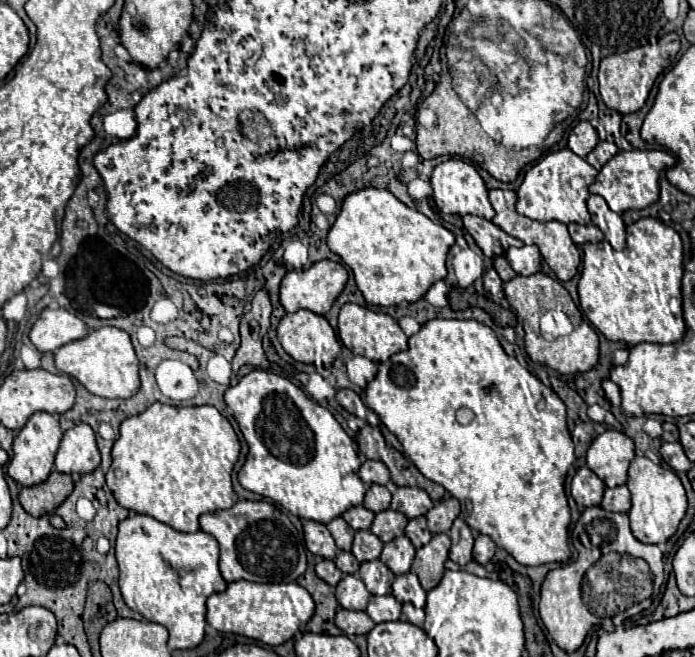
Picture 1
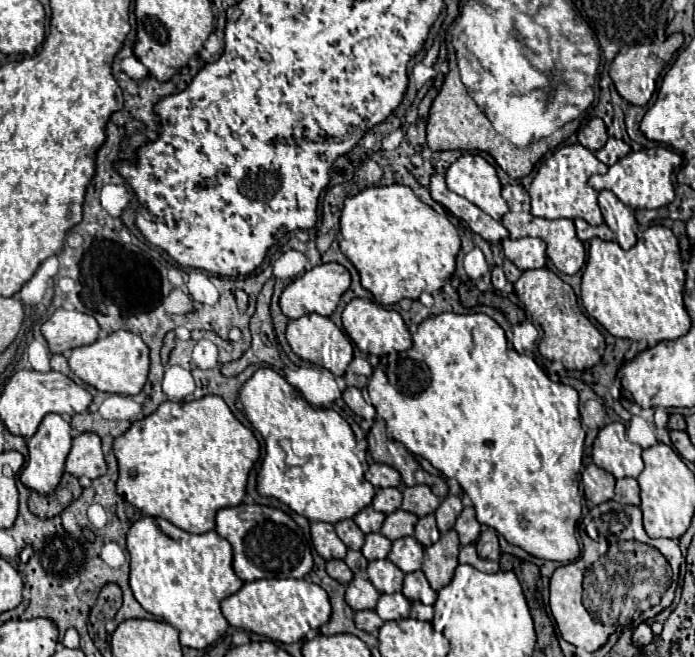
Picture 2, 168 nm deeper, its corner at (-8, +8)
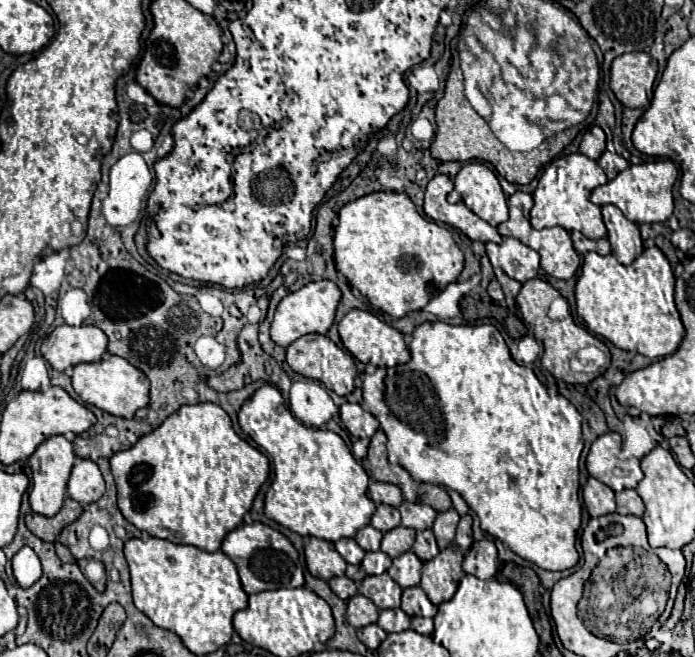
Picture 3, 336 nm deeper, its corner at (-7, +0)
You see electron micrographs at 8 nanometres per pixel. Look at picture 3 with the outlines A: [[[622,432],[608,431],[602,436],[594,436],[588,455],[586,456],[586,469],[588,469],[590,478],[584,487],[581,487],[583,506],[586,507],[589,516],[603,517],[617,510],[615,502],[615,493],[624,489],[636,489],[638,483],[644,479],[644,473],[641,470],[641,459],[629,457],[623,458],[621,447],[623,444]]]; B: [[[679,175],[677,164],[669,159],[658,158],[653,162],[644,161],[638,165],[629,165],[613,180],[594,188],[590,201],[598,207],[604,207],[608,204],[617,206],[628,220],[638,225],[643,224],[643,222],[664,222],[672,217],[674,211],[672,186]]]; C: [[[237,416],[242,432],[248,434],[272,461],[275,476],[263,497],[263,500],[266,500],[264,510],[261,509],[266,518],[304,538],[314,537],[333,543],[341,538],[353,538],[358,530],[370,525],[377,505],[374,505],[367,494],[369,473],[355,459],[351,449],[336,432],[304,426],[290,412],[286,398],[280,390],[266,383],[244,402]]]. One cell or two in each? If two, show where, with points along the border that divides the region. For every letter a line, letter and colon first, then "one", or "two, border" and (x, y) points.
A: two, border (590, 477), (595, 477), (615, 492)
B: one
C: one

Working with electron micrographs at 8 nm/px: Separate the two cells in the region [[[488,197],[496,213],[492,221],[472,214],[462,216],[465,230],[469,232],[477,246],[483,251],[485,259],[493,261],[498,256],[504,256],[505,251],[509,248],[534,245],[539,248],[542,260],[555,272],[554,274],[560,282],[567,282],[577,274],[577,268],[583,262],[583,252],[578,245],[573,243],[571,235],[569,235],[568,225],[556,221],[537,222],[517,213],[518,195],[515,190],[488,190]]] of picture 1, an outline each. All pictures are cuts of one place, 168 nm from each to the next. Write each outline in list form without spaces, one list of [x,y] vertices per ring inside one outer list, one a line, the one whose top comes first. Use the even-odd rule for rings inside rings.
[[[488,190],[488,197],[496,213],[492,218],[495,226],[501,228],[503,232],[509,234],[512,238],[518,238],[521,242],[524,242],[524,245],[537,246],[541,252],[542,260],[555,272],[554,274],[560,282],[567,282],[577,274],[577,268],[583,262],[583,252],[581,252],[578,245],[573,243],[571,235],[569,235],[568,225],[556,221],[537,222],[517,213],[518,195],[515,190]]]
[[[464,214],[462,221],[465,230],[469,232],[477,246],[483,251],[485,259],[489,259],[489,261],[493,261],[498,256],[504,256],[505,251],[509,248],[519,248],[524,245],[524,242],[518,238],[512,238],[485,218]]]

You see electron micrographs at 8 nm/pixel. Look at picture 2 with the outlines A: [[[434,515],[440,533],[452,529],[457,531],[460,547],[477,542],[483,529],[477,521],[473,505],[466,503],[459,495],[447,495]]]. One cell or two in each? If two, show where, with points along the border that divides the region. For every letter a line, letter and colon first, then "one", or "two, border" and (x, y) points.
A: two, border (465, 502), (453, 524), (454, 528)

